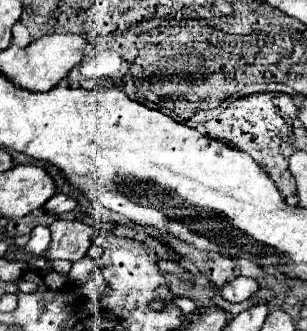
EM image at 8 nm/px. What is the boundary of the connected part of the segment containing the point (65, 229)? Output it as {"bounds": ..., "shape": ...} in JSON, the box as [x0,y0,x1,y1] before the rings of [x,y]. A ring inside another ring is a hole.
{"bounds":[36,220,96,262],"shape":[[[54,220],[50,232],[52,240],[48,250],[44,254],[38,254],[36,258],[76,262],[86,256],[96,228],[78,220]]]}

